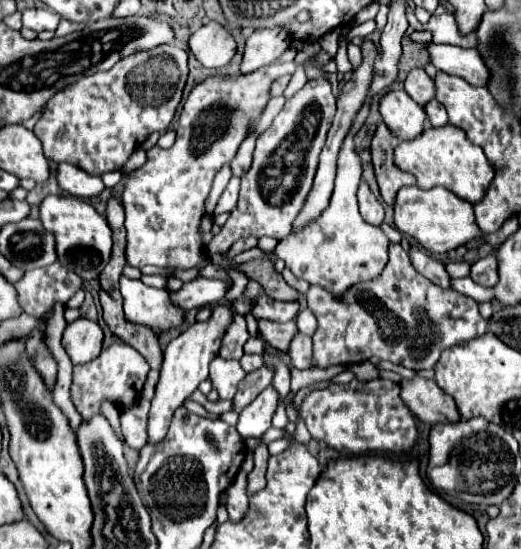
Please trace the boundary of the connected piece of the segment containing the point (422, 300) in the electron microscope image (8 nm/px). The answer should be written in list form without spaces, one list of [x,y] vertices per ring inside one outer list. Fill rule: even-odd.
[[[389,244],[389,262],[371,282],[351,286],[345,292],[345,298],[333,298],[327,290],[311,286],[307,304],[317,318],[311,360],[315,368],[357,364],[371,356],[413,370],[433,368],[445,348],[473,340],[487,330],[487,322],[481,318],[477,302],[455,290],[443,290],[423,274],[417,274],[401,244]]]

